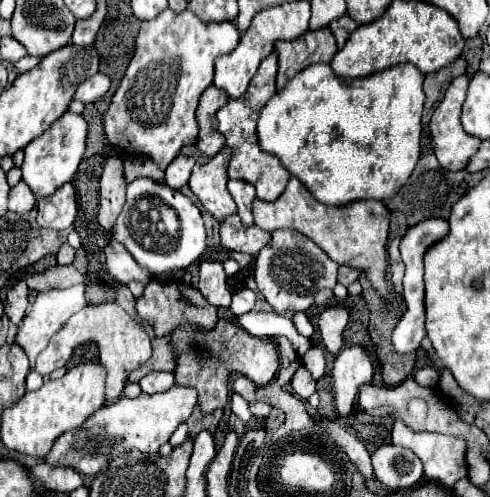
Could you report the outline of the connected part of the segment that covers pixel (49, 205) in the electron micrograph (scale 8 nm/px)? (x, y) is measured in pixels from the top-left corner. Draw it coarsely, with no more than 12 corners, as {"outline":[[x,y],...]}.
{"outline":[[71,183],[37,201],[37,223],[69,229],[77,217]]}

